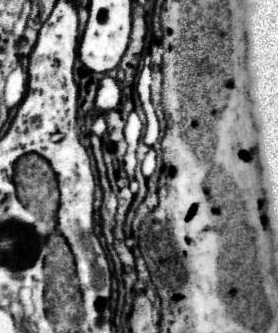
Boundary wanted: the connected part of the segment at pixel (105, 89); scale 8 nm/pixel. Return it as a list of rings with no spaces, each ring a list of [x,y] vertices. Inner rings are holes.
[[[111,76],[103,78],[103,80],[99,82],[99,90],[97,90],[95,99],[95,106],[97,106],[97,110],[107,112],[107,110],[115,108],[117,104],[120,104],[120,102],[121,90],[119,90],[119,86],[117,86],[115,78],[111,78]]]

